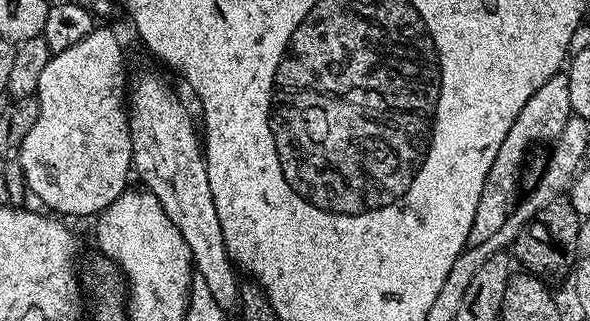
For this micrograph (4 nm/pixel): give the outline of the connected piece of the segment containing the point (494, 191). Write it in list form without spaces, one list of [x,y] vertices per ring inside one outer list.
[[[565,72],[552,75],[552,79],[544,82],[533,93],[532,99],[524,103],[520,115],[516,115],[516,123],[508,127],[508,135],[504,135],[504,143],[500,143],[500,151],[496,151],[496,160],[492,162],[484,179],[484,191],[480,191],[480,203],[476,206],[476,219],[472,219],[470,245],[485,243],[487,239],[492,239],[492,235],[496,235],[496,230],[502,226],[504,219],[508,219],[510,210],[519,200],[518,184],[522,181],[522,164],[526,161],[526,152],[537,141],[557,141],[562,136],[564,127],[568,127],[572,114],[569,79]]]

